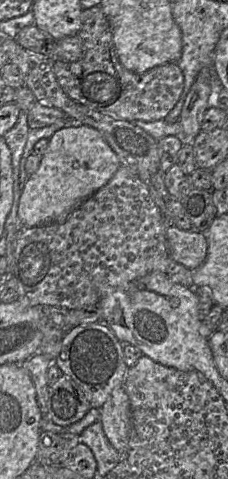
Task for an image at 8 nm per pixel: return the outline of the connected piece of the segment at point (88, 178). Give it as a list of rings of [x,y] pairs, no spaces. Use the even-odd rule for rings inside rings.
[[[67,118],[66,127],[49,138],[38,169],[24,184],[18,204],[21,226],[42,226],[65,220],[105,186],[120,166],[117,154],[97,129]]]

